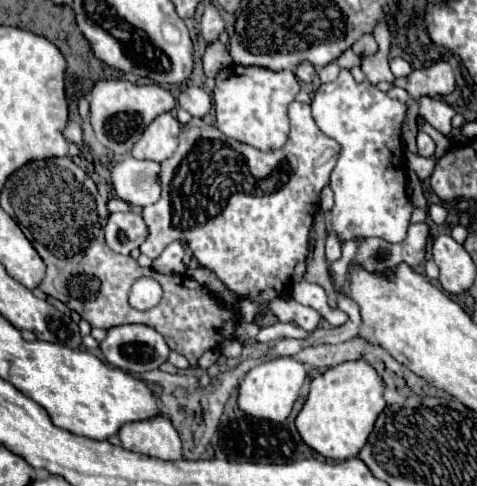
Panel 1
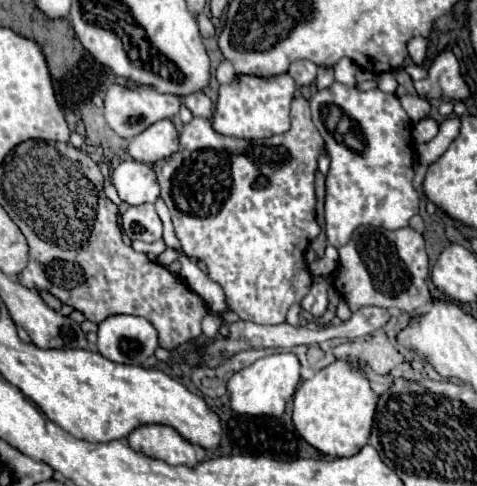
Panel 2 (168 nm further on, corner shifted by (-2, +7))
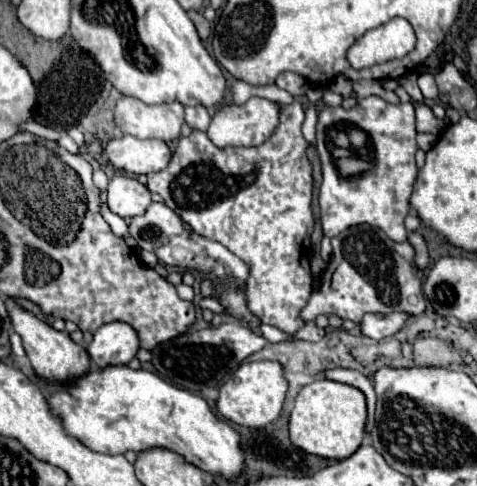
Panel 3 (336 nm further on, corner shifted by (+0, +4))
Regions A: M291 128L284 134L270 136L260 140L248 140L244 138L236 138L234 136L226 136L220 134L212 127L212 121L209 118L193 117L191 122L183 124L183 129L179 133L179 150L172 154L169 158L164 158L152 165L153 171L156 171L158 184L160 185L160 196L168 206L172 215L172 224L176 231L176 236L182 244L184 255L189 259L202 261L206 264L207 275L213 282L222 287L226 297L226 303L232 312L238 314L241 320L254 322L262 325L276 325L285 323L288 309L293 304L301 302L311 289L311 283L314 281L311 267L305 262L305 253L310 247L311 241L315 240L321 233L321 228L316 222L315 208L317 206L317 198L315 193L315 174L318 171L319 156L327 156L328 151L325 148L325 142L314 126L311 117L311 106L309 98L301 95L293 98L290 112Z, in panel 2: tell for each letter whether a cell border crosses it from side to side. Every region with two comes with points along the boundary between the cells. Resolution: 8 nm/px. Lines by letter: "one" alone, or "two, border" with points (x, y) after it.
A: one

